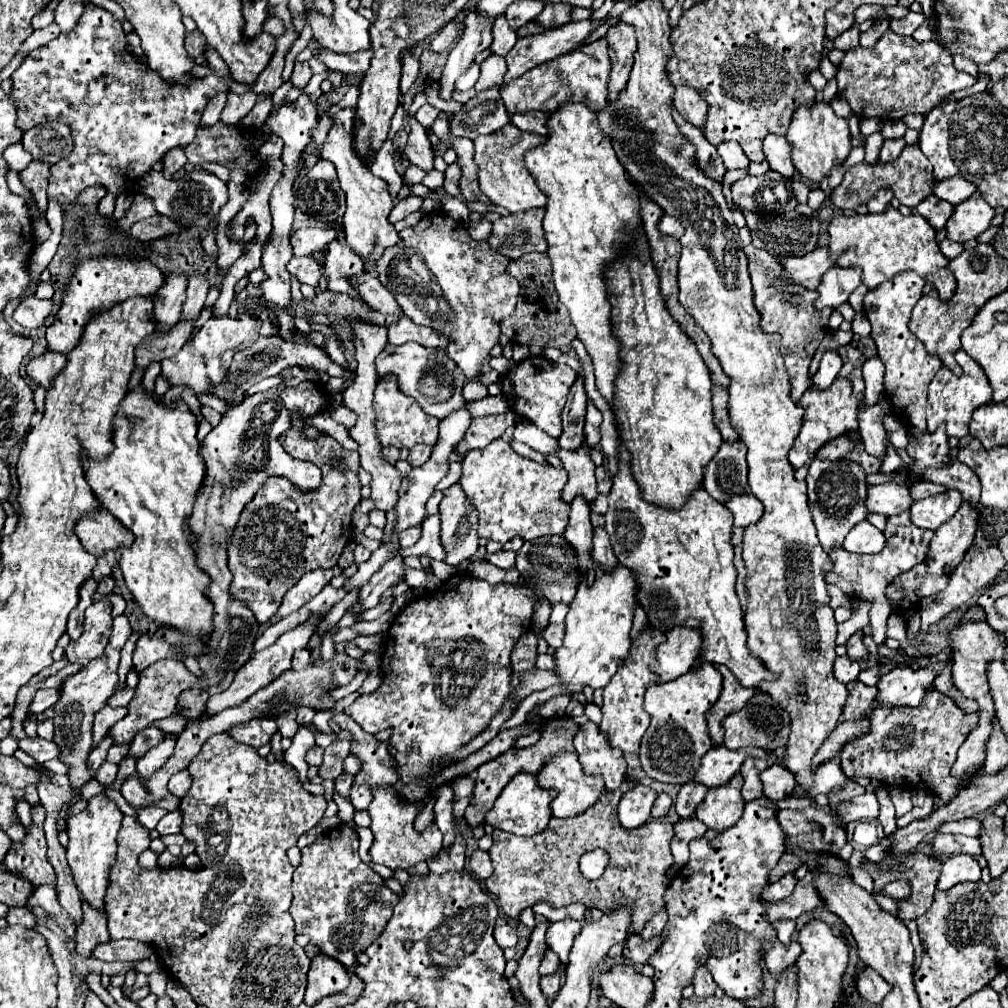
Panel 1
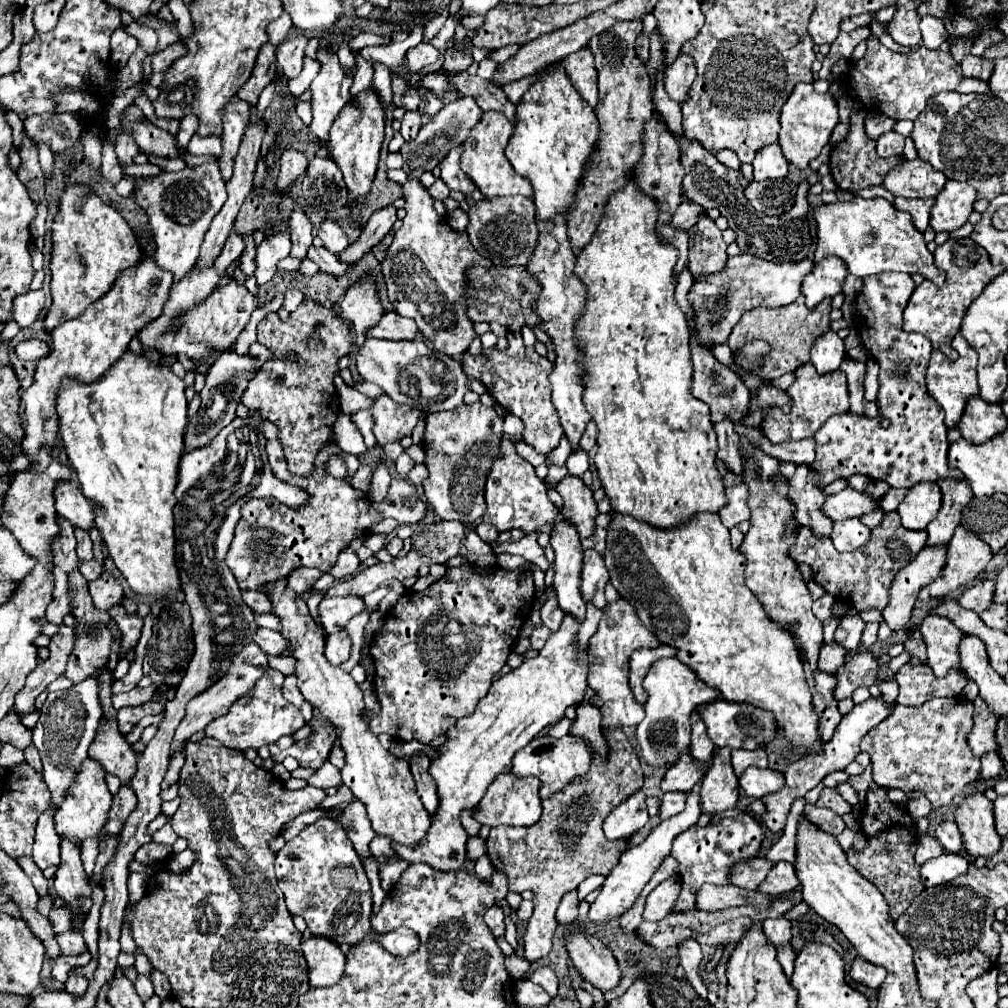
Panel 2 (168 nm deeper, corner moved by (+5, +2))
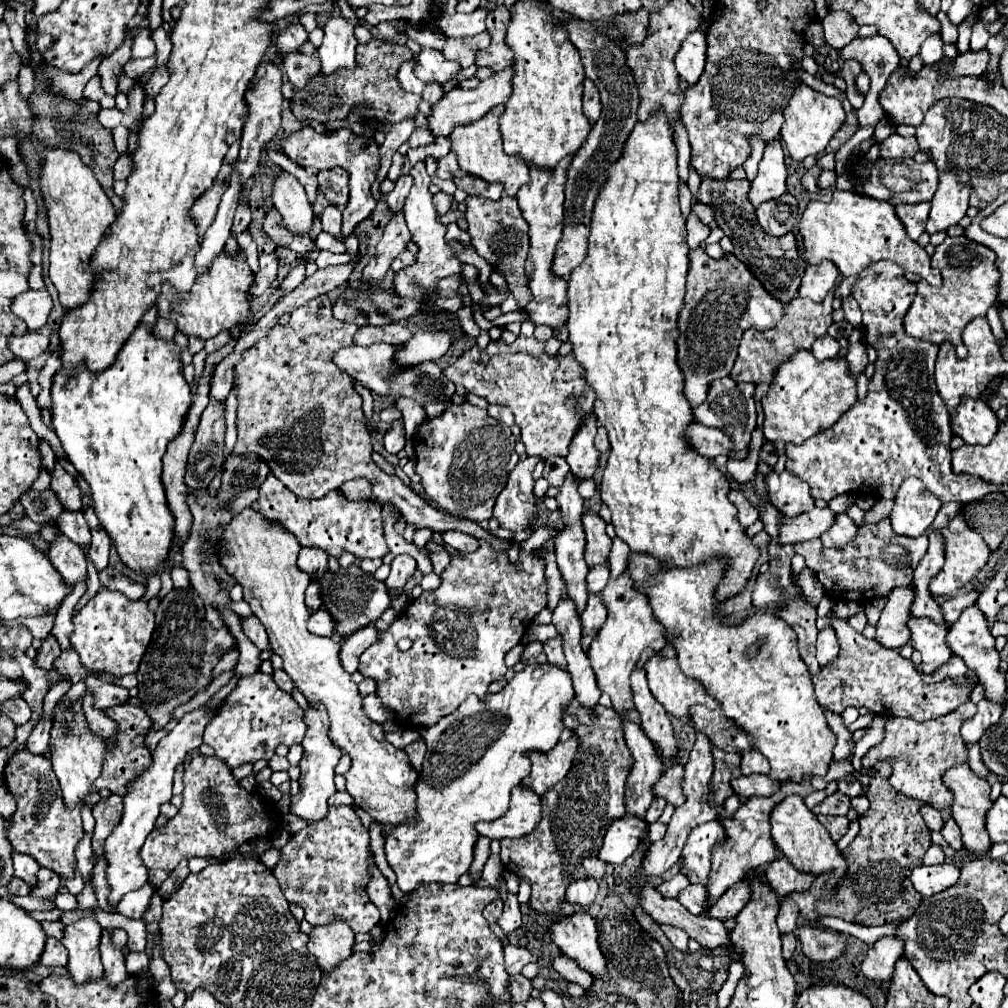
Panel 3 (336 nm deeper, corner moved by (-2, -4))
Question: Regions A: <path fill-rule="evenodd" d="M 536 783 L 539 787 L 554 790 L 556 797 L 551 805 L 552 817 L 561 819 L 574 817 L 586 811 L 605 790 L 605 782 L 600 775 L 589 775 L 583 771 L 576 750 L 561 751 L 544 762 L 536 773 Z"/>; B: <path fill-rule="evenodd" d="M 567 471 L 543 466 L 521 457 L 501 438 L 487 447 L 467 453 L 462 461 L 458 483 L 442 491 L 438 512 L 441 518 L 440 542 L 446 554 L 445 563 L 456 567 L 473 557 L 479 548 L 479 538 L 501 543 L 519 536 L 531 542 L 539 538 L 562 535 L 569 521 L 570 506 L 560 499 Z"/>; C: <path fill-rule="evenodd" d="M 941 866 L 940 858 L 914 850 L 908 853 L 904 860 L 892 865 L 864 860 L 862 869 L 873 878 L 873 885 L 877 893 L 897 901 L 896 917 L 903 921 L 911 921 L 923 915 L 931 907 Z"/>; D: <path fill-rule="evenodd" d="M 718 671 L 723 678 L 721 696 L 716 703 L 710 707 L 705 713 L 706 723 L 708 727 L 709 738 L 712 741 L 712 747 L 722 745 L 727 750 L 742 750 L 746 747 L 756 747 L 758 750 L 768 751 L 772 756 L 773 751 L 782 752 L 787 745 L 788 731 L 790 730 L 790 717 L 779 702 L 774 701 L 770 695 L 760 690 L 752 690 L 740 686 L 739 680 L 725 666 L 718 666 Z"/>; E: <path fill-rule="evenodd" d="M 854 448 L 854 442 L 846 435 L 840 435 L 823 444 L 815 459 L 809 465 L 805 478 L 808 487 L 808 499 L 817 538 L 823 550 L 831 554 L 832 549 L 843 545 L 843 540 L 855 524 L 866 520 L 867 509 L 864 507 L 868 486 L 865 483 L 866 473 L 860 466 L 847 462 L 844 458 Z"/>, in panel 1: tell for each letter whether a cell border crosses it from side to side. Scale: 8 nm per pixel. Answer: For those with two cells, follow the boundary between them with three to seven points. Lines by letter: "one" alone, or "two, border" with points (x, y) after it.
A: one
B: two, border (458, 483), (477, 511), (475, 530), (479, 537)
C: two, border (881, 893), (889, 882), (903, 878), (910, 885), (910, 893), (907, 898), (897, 901)
D: two, border (756, 690), (738, 710), (732, 711), (721, 722), (723, 730), (722, 744)
E: two, border (815, 458), (826, 460), (843, 458)

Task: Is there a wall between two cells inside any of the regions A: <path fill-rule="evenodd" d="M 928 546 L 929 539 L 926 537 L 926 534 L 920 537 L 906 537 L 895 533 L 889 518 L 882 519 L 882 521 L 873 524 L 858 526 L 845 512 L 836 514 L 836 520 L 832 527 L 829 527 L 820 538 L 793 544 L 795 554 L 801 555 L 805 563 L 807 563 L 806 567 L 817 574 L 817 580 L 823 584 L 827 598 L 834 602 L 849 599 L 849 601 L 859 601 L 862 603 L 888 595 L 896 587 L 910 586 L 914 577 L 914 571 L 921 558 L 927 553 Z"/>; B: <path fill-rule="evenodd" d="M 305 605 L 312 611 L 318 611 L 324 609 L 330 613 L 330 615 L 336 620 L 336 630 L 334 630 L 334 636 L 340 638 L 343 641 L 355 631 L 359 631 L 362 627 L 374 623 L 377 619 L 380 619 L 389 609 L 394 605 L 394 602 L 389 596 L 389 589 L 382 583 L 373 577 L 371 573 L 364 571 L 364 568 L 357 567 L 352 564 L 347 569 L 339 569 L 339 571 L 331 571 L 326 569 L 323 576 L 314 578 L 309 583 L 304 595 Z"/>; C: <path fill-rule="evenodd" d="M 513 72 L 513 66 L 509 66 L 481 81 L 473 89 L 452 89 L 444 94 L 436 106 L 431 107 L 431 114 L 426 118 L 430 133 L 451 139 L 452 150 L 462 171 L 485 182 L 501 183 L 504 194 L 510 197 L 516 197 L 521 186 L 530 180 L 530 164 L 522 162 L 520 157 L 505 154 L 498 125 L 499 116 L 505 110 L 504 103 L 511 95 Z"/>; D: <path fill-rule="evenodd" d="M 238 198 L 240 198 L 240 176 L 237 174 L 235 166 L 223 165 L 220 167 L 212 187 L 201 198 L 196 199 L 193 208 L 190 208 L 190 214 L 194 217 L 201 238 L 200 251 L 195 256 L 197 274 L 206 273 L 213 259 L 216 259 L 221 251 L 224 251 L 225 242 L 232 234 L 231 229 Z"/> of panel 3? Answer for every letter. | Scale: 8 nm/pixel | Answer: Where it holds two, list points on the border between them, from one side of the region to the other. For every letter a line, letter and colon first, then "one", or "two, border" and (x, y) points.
A: two, border (858, 526), (855, 537), (843, 546), (825, 546), (820, 538)
B: two, border (313, 582), (320, 586), (320, 608)
C: two, border (503, 104), (500, 103), (492, 106), (473, 122), (459, 123), (448, 134), (449, 136)
D: two, border (234, 168), (229, 174), (229, 184), (218, 202), (216, 214), (202, 234), (201, 239)

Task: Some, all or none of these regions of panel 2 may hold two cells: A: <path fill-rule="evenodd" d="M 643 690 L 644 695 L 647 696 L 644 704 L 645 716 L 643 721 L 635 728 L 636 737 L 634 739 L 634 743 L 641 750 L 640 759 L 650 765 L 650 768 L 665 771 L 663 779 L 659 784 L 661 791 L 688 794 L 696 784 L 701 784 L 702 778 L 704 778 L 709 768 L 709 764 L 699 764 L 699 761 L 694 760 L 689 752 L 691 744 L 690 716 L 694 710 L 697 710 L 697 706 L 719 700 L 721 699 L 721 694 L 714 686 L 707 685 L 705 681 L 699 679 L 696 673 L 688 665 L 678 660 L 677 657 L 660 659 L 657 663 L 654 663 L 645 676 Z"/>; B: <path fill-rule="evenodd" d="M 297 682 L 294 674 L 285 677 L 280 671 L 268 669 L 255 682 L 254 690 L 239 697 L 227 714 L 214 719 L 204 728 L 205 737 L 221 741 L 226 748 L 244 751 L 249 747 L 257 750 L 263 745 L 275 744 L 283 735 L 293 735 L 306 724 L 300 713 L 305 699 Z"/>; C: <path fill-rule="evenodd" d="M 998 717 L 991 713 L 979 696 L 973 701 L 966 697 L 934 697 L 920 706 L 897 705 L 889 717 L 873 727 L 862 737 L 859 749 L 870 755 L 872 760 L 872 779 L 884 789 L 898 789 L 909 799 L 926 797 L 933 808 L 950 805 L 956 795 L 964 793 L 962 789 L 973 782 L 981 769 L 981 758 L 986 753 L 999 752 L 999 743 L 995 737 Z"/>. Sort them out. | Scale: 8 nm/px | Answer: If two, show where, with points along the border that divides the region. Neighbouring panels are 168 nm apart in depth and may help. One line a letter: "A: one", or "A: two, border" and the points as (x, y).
A: two, border (688, 752), (684, 752), (665, 771)
B: two, border (285, 677), (281, 686), (282, 695), (291, 704), (299, 708)
C: two, border (973, 702), (973, 724), (966, 735), (966, 742), (971, 751), (981, 757)

